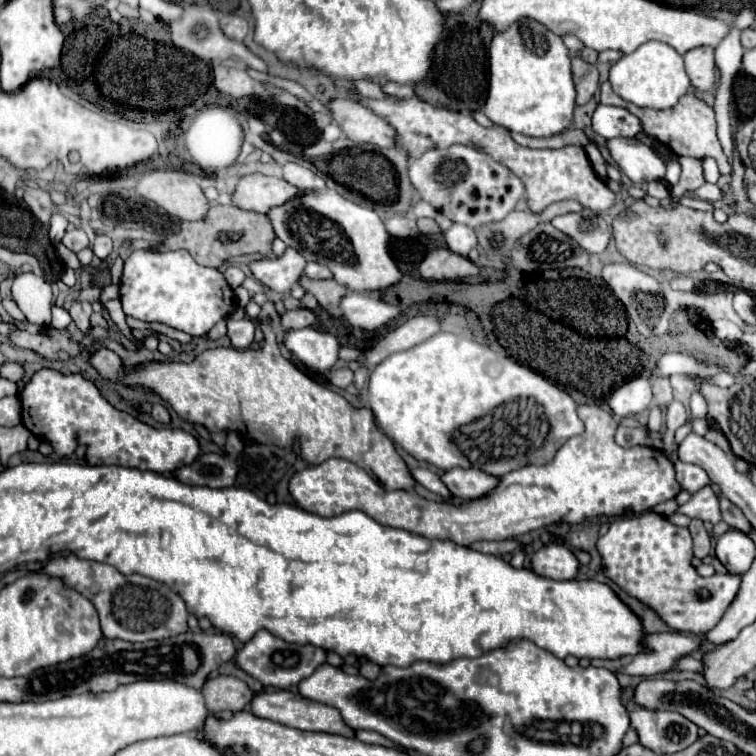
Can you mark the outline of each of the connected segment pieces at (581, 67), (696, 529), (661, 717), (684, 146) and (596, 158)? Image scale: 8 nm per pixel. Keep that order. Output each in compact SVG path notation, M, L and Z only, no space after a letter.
M573 57L573 81L577 87L577 105L585 105L597 91L599 71L595 65L585 63L581 57Z
M693 519L691 525L689 525L689 531L693 535L693 549L695 549L695 557L703 559L709 555L711 551L711 545L709 545L709 533L707 529L703 527L703 521L701 519Z
M621 687L621 703L629 713L639 743L657 755L677 753L697 741L697 727L675 711L651 711L633 703L633 687Z
M603 83L601 85L601 103L603 105L615 105L615 107L623 107L627 111L631 111L639 121L641 121L641 127L651 135L655 137L661 145L665 145L671 153L675 155L687 155L687 157L707 157L707 153L713 153L713 149L721 149L719 145L719 139L717 139L717 121L715 121L715 111L713 107L709 107L703 99L699 99L697 95L683 95L679 99L679 103L671 109L663 109L663 111L657 111L657 109L641 109L633 103L627 103L623 101L619 95L615 95L611 91L611 85L609 83Z
M587 145L585 151L587 151L587 155L589 155L589 161L591 161L595 173L605 181L605 179L607 179L607 173L605 173L605 159L603 159L603 155L599 153L599 149L597 149L595 145Z

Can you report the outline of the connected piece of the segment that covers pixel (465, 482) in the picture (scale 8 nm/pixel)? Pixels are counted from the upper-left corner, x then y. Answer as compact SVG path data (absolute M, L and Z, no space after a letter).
M451 469L443 477L445 485L457 499L479 499L499 485L499 477L479 469Z

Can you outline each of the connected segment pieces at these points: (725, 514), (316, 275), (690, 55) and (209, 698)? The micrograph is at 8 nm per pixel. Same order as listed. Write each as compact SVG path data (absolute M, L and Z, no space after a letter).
M717 495L717 499L719 499L719 507L721 507L721 517L723 517L723 521L725 521L727 525L731 525L731 527L743 531L743 533L749 533L751 525L747 523L745 515L743 515L729 499L725 499L723 495Z
M307 263L307 267L305 267L305 275L309 277L309 279L331 279L333 275L331 275L331 271L327 271L327 267L323 267L323 265L319 265L319 263Z
M695 47L685 55L687 75L691 85L699 91L707 91L713 87L715 81L715 57L711 47Z
M217 675L207 679L201 687L201 693L205 697L205 707L211 713L241 711L253 697L253 691L241 679L231 675Z

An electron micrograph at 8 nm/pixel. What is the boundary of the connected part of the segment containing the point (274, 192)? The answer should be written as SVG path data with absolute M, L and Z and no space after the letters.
M251 173L239 179L235 191L231 193L231 199L233 205L239 209L265 213L271 207L291 201L293 197L297 197L297 193L299 189L283 179L267 177L263 173Z

